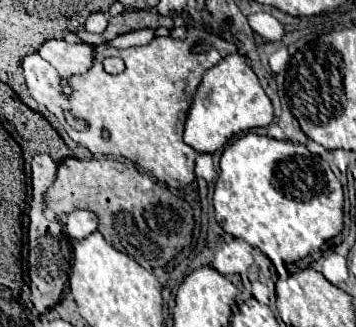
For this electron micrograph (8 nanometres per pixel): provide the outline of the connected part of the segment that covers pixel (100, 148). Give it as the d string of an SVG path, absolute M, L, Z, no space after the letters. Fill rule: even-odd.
M195 28L187 30L185 40L173 40L173 38L165 36L165 38L155 38L147 46L135 46L135 48L123 48L123 50L115 50L115 48L109 48L109 46L99 46L97 48L97 56L95 56L93 66L89 68L89 72L69 78L69 86L73 88L71 96L65 96L61 92L59 72L49 62L45 62L39 54L31 54L31 56L23 58L23 74L25 74L25 80L27 80L29 94L39 104L43 104L49 112L53 112L59 118L59 122L63 124L63 128L67 130L67 134L77 144L85 146L93 156L123 156L123 158L131 160L133 164L153 172L155 178L165 182L167 186L185 188L185 186L189 186L195 180L195 158L197 158L197 152L193 148L189 148L189 144L183 142L183 124L185 124L187 110L191 106L193 94L195 94L205 70L209 70L211 66L219 64L225 58L223 46L235 46L235 44L227 44L223 38L213 36L209 32L199 32ZM197 42L207 44L209 50L207 52L193 52L193 46ZM107 54L117 54L119 58L125 60L125 70L115 76L115 82L113 82L113 76L109 76L103 70L103 66L101 66L101 60ZM63 110L69 110L75 118L85 120L87 122L87 130L71 128L67 124L65 116L63 116ZM101 130L107 130L111 134L111 138L103 140L101 138Z

